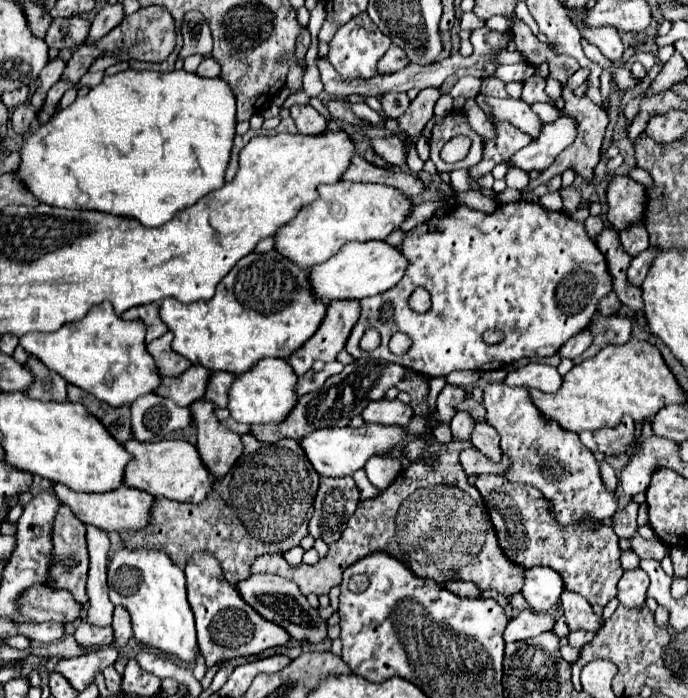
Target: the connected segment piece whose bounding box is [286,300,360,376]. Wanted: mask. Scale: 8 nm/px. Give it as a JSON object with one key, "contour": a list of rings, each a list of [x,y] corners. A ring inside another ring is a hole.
{"contour":[[[338,300],[328,304],[326,316],[316,334],[286,358],[294,374],[306,374],[314,360],[336,360],[336,354],[344,348],[344,340],[348,340],[348,332],[352,330],[352,324],[356,324],[358,314],[360,304],[356,300]]]}

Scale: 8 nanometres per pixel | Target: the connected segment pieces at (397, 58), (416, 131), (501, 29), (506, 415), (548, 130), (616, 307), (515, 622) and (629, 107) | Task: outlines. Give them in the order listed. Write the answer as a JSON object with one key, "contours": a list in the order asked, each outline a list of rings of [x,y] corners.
{"contours":[[[[392,46],[384,58],[380,58],[378,62],[378,74],[390,74],[390,72],[398,72],[404,66],[408,66],[408,58],[402,54],[402,50],[398,50],[396,46]]],[[[438,88],[420,90],[420,94],[410,102],[408,110],[396,120],[398,122],[398,128],[402,132],[406,132],[412,142],[418,140],[422,128],[432,118],[432,114],[434,114],[432,110],[434,110],[434,104],[436,104],[438,98],[440,98],[440,90]]],[[[493,16],[488,19],[485,23],[490,29],[496,30],[497,32],[502,34],[510,32],[511,30],[509,20],[504,16]]],[[[486,384],[484,388],[484,404],[488,410],[488,424],[494,426],[500,434],[500,448],[502,452],[508,452],[512,456],[512,468],[508,468],[506,478],[514,484],[530,484],[538,488],[548,502],[552,502],[552,514],[560,524],[580,522],[584,520],[584,514],[596,520],[610,518],[618,510],[618,498],[614,492],[610,492],[600,476],[598,462],[594,460],[594,454],[580,444],[578,434],[564,432],[556,422],[546,420],[538,408],[532,404],[528,396],[528,388],[508,388],[506,384]]],[[[562,114],[562,118],[558,118],[556,122],[544,124],[536,140],[532,140],[528,146],[512,154],[508,166],[520,168],[524,172],[532,172],[532,170],[542,172],[554,162],[554,158],[564,148],[568,148],[568,144],[572,144],[574,138],[576,138],[576,122],[566,114]]],[[[612,291],[600,300],[597,311],[604,316],[612,316],[618,314],[621,306],[622,303],[616,293]]],[[[522,610],[516,618],[512,618],[506,626],[504,640],[506,642],[520,642],[528,638],[536,638],[538,634],[552,630],[554,618],[542,612],[532,612],[532,610]]],[[[636,96],[636,98],[632,98],[632,100],[626,104],[626,108],[624,108],[626,126],[630,126],[630,124],[632,124],[632,118],[636,116],[636,112],[638,112],[638,108],[640,108],[640,102],[642,102],[642,96]]]]}

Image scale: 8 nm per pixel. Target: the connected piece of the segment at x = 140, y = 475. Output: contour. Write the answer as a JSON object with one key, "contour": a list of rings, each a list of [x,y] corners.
{"contour":[[[128,440],[124,442],[124,448],[132,454],[132,460],[124,470],[124,484],[130,488],[144,490],[154,498],[168,498],[194,504],[204,500],[204,496],[212,490],[214,478],[202,464],[198,450],[186,440],[160,440],[160,442]]]}

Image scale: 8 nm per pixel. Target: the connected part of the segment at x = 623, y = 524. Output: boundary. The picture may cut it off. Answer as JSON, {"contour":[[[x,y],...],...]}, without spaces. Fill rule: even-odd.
{"contour":[[[634,500],[628,502],[628,506],[624,510],[618,510],[610,520],[612,520],[612,528],[618,536],[626,536],[630,538],[636,532],[636,514],[638,514],[638,504]]]}

